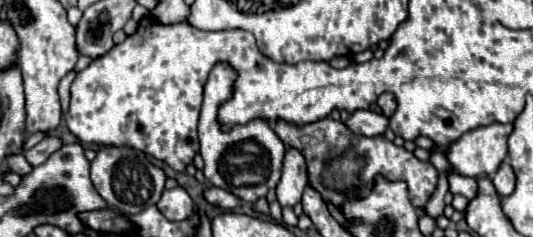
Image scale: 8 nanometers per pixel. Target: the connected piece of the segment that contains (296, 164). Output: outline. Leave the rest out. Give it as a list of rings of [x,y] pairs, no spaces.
[[[292,147],[284,155],[282,179],[276,187],[278,203],[282,207],[286,207],[286,205],[294,207],[300,201],[306,185],[308,185],[308,169],[304,167],[304,155],[300,155],[300,151],[296,151]]]

